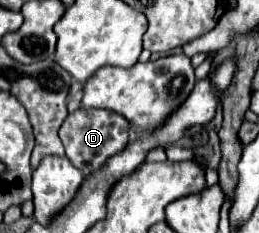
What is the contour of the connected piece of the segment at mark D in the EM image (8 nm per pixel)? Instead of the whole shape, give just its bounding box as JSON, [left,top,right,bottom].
[59,108,129,174]

